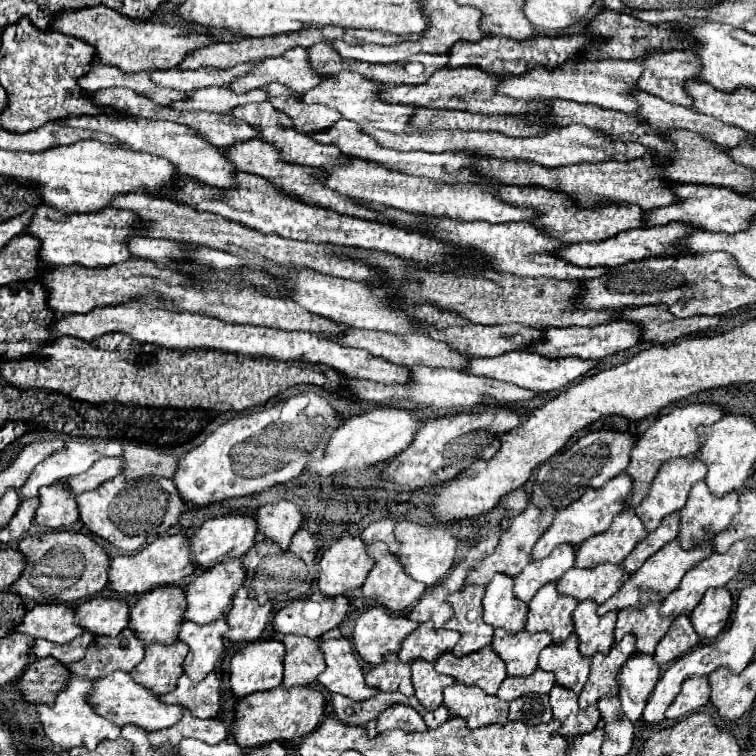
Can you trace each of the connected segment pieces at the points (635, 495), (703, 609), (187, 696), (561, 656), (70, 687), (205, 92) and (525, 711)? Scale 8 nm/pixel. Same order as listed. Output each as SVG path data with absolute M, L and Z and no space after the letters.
M693 403L681 409L673 409L667 415L663 415L655 425L651 425L637 441L637 445L631 451L631 463L627 467L627 473L635 479L631 497L627 499L629 507L637 507L641 503L641 499L647 497L647 491L651 489L651 483L655 479L655 475L659 473L659 467L667 461L667 459L675 459L675 457L683 457L683 455L693 455L695 447L699 447L699 427L711 425L715 421L719 421L725 415L725 409L719 407L717 403Z
M725 586L709 589L689 615L695 631L705 639L715 639L717 635L721 635L733 604L733 597Z
M183 673L177 681L177 689L161 695L163 703L179 703L195 717L211 719L221 709L221 677L219 673L209 673L203 681L193 683L187 673Z
M573 633L563 643L551 643L545 647L539 655L539 667L543 671L553 671L559 685L581 693L591 671L591 659L579 655L579 639L575 639Z
M73 675L67 683L67 689L59 693L59 699L53 705L39 705L39 719L43 723L43 729L47 737L65 749L71 747L97 747L103 739L117 739L121 735L121 727L111 723L109 719L101 717L89 703L87 695L91 695L91 687L95 685L95 679L83 679L81 675Z
M201 87L199 91L191 91L185 99L171 103L179 111L209 111L209 113L229 113L237 105L245 105L251 101L265 101L267 91L247 91L233 93L229 87Z
M523 695L523 699L513 699L509 707L509 721L523 721L527 725L551 721L549 695Z

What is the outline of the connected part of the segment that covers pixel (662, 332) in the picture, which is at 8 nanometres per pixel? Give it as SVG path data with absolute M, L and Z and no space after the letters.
M641 305L641 307L623 307L627 311L627 321L635 323L641 331L641 341L649 343L671 343L683 335L707 333L721 325L721 317L687 317L679 319L661 305Z

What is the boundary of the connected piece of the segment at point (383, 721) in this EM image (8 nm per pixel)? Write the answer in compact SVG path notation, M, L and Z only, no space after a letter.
M391 705L377 717L377 731L389 729L403 729L403 731L423 731L425 723L423 717L409 705Z

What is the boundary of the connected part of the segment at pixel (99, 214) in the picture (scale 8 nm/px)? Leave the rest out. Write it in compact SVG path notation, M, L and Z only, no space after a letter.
M41 203L39 207L35 207L35 215L31 217L31 227L27 227L27 233L35 235L41 241L39 259L43 259L43 263L47 265L79 263L85 267L107 267L129 259L127 239L135 235L135 227L137 215L131 211L107 207L107 211L95 211L95 215L61 215L59 209Z

